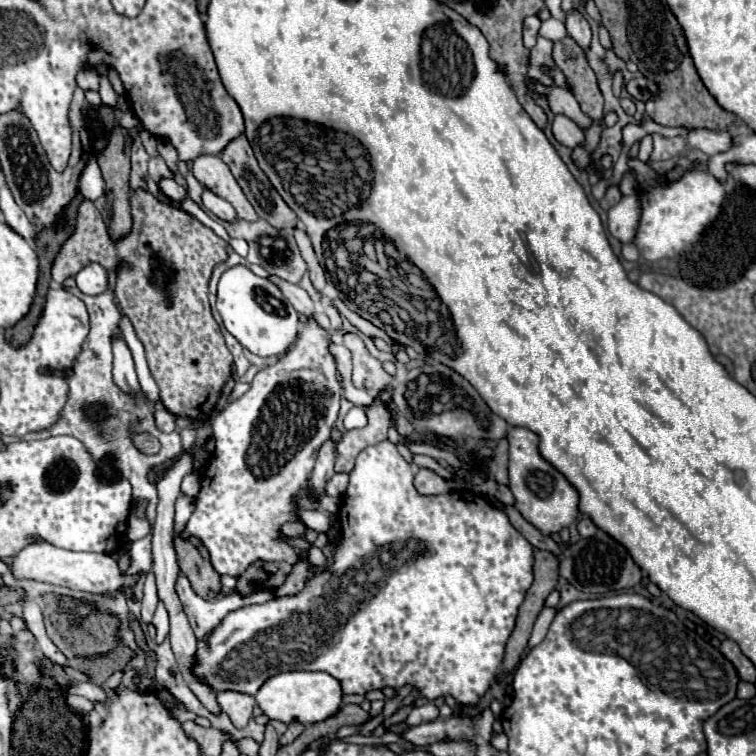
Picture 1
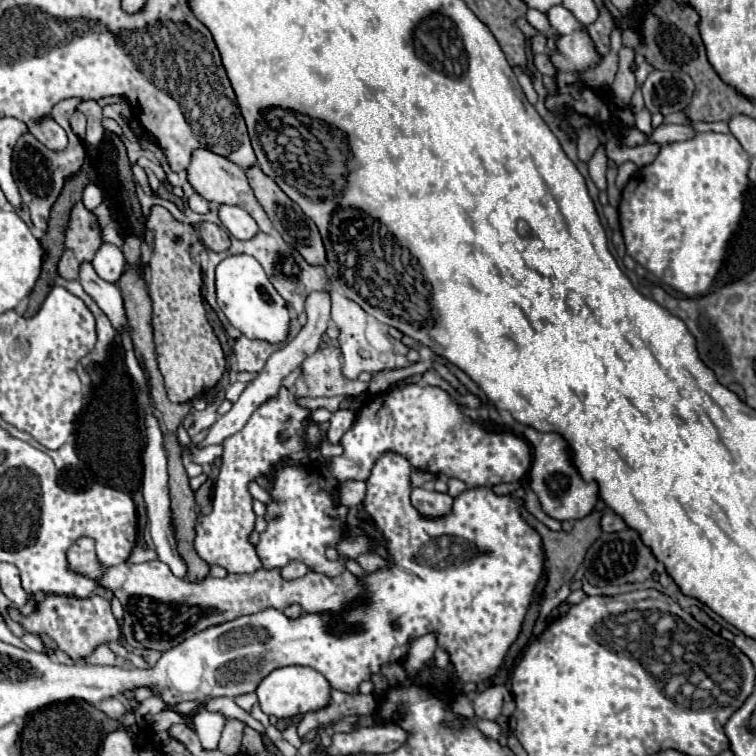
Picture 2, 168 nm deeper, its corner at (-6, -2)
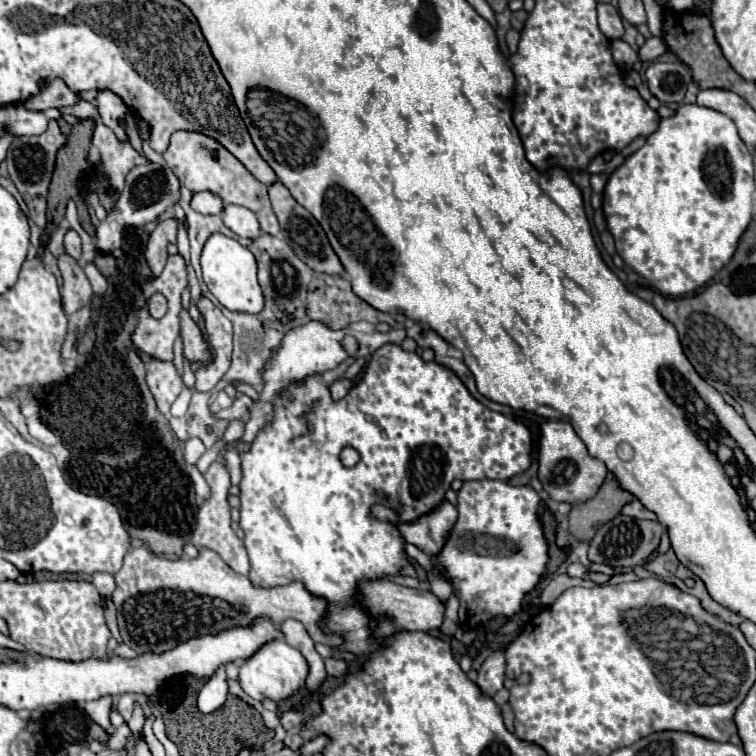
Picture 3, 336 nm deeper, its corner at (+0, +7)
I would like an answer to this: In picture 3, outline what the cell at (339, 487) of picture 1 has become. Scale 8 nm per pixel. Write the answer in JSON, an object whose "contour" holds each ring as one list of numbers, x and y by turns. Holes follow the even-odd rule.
{"contour":[[227,450,227,452,223,452,223,456,225,456,225,462,227,462,227,468,229,468,229,472,231,472,231,482,233,484,239,484,241,482,241,456,239,456,239,452,235,452,235,450]]}

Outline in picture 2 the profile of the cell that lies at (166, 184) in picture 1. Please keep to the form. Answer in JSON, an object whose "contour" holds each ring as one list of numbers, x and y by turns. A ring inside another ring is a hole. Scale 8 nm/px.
{"contour":[[193,195,193,197,189,197,189,207,191,207,191,211,195,211,195,213,209,213,211,211,211,207,209,207,209,201,207,199,203,199,201,195]]}

